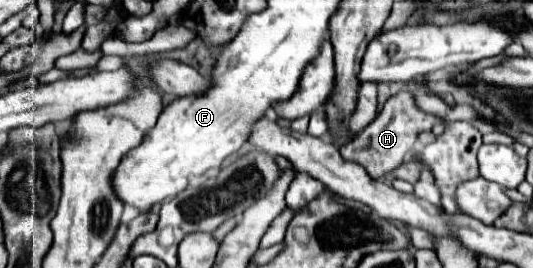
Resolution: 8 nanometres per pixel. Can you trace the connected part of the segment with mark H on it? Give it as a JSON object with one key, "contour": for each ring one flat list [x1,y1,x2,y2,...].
{"contour":[[398,92,396,96,388,98,382,112,376,116,372,124,368,124,362,132,358,132,354,138,350,138,346,144,340,146,340,152,344,158,362,164,372,178,380,178,390,170,394,170,394,166,398,166,404,160,406,152,410,152,414,144,416,134,432,130,436,122,440,120,434,120,434,116,420,112,420,108,416,108,410,92]]}

